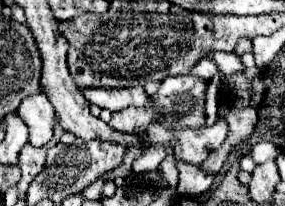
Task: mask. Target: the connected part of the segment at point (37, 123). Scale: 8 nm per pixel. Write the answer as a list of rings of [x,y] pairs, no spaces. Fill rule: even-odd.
[[[35,94],[31,98],[25,98],[17,110],[21,118],[25,118],[25,124],[29,126],[29,144],[35,148],[45,146],[53,136],[55,126],[55,110],[51,102],[45,98],[45,94]]]

